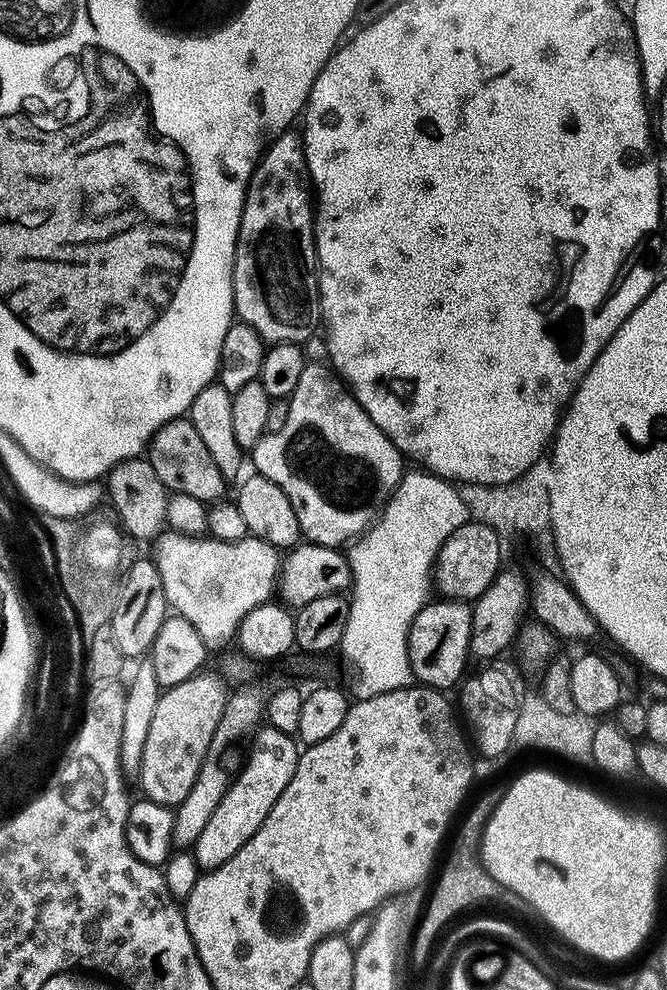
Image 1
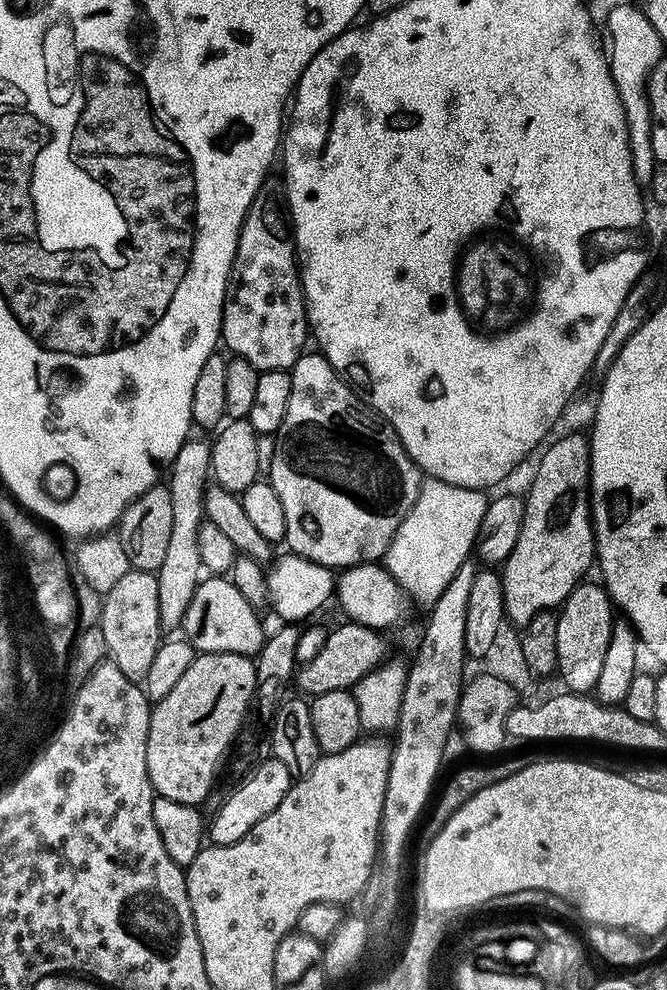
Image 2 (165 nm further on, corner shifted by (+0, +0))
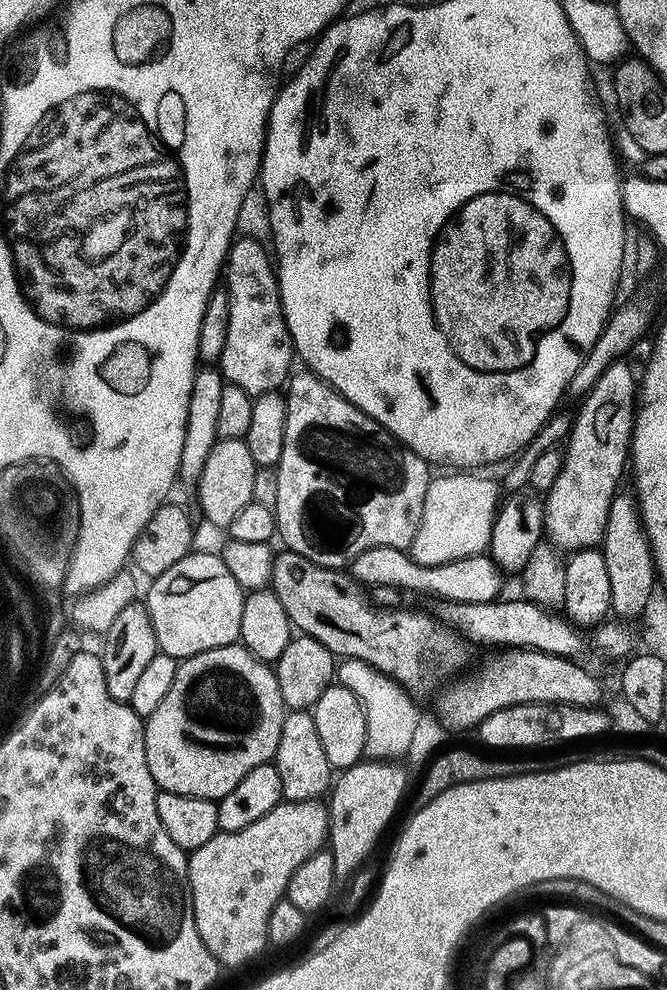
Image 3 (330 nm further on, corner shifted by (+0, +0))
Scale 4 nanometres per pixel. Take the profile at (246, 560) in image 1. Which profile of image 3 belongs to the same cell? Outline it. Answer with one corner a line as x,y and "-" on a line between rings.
382,546
371,548
350,565
350,572
364,586
394,586
409,592
422,592
426,596
437,596
437,601
450,604
488,604
497,599
500,592
501,569
491,555
467,556
461,560
451,560
438,566
422,566
412,559
403,548

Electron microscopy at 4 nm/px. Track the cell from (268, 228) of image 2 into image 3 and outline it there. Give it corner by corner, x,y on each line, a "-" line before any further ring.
233,239
228,249
226,267
222,272
223,279
225,281
228,279
226,287
230,298
230,326
226,330
226,346
218,361
218,371
227,383
246,390
253,398
261,396
264,392
283,389
293,371
292,360
294,361
290,330
284,321
284,311
280,301
280,283
276,281
273,257
269,249
265,248
256,240

